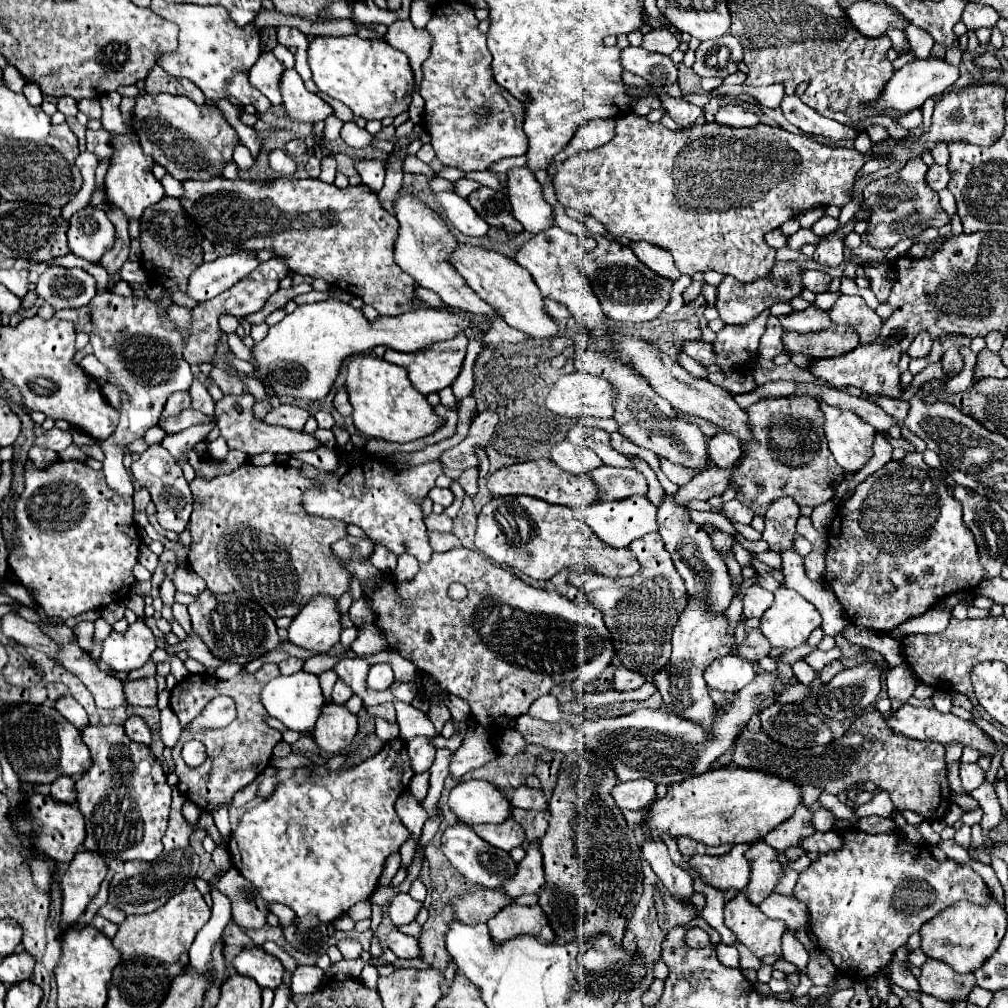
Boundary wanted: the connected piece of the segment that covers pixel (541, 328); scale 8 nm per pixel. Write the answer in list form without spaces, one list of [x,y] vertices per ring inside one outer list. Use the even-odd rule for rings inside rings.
[[[461,243],[451,251],[449,261],[463,275],[469,287],[475,289],[477,295],[485,303],[489,303],[511,327],[539,339],[547,339],[559,333],[561,327],[543,311],[543,297],[541,297],[539,287],[531,279],[529,271],[523,269],[519,263],[515,263],[515,259],[495,249],[487,249],[473,243]]]

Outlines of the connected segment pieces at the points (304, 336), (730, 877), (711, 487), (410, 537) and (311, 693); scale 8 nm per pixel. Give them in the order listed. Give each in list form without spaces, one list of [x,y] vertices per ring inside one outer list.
[[[335,299],[313,303],[313,305],[299,305],[291,315],[285,315],[283,321],[269,327],[269,333],[263,341],[257,341],[253,345],[251,363],[259,373],[269,373],[277,369],[277,365],[283,367],[301,365],[303,369],[307,369],[307,379],[299,381],[299,387],[283,387],[283,385],[269,387],[271,399],[263,403],[257,401],[255,417],[263,421],[263,417],[273,409],[273,395],[291,395],[295,399],[307,399],[307,401],[317,401],[327,397],[339,375],[343,361],[351,355],[365,353],[379,345],[403,353],[417,353],[427,347],[433,347],[435,343],[453,339],[459,327],[461,327],[461,317],[431,307],[411,309],[395,317],[379,315],[375,321],[369,321],[359,309],[353,309],[351,305]]]
[[[747,843],[735,845],[723,857],[693,855],[693,857],[689,857],[687,863],[689,863],[691,869],[695,869],[699,873],[699,877],[707,885],[711,885],[719,891],[727,891],[727,889],[741,891],[749,883],[749,863],[743,857],[747,847],[749,847]]]
[[[713,467],[709,471],[703,471],[699,473],[697,477],[693,477],[689,483],[681,485],[675,493],[673,493],[673,499],[677,505],[681,507],[687,507],[689,501],[693,499],[699,499],[699,501],[707,501],[715,495],[721,495],[727,485],[729,485],[729,479],[731,479],[731,469],[721,469],[721,467]]]
[[[343,453],[335,469],[321,471],[315,477],[317,485],[305,491],[303,507],[309,515],[333,517],[357,525],[375,543],[389,547],[395,555],[409,553],[423,563],[431,557],[433,549],[429,547],[423,509],[417,501],[427,497],[439,475],[443,475],[443,465],[439,461],[399,469],[369,453]]]
[[[297,671],[287,677],[279,675],[263,687],[261,703],[263,703],[265,711],[271,717],[279,719],[287,729],[293,729],[297,733],[307,733],[313,729],[315,721],[321,714],[321,708],[325,704],[325,698],[319,685],[318,676],[305,673],[305,671]]]

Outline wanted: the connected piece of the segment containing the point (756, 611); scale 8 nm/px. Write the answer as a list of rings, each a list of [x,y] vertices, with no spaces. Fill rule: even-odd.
[[[753,585],[745,591],[745,609],[743,609],[743,615],[747,619],[751,617],[761,617],[763,611],[773,603],[773,593],[759,587],[759,585]]]

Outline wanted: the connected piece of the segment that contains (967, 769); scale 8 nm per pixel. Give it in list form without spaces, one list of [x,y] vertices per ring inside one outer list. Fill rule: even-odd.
[[[961,763],[959,773],[961,773],[963,789],[967,793],[971,793],[975,787],[979,787],[983,783],[983,779],[985,779],[985,771],[977,763]]]

